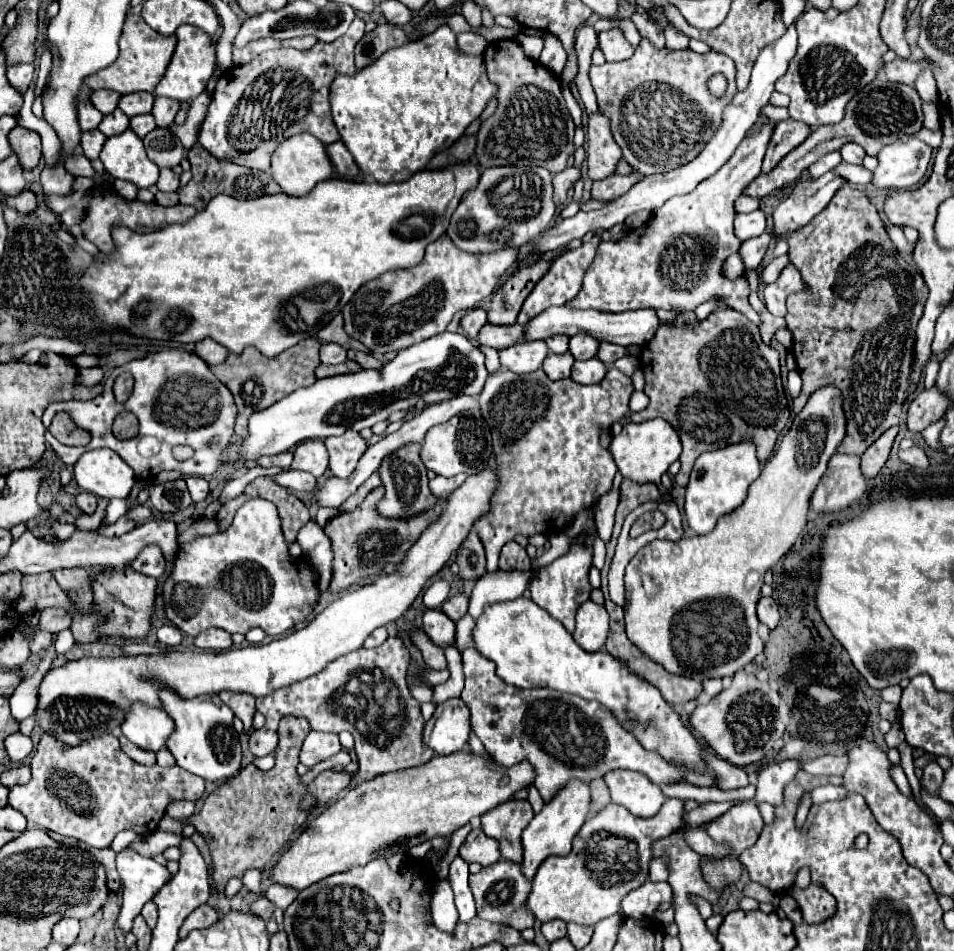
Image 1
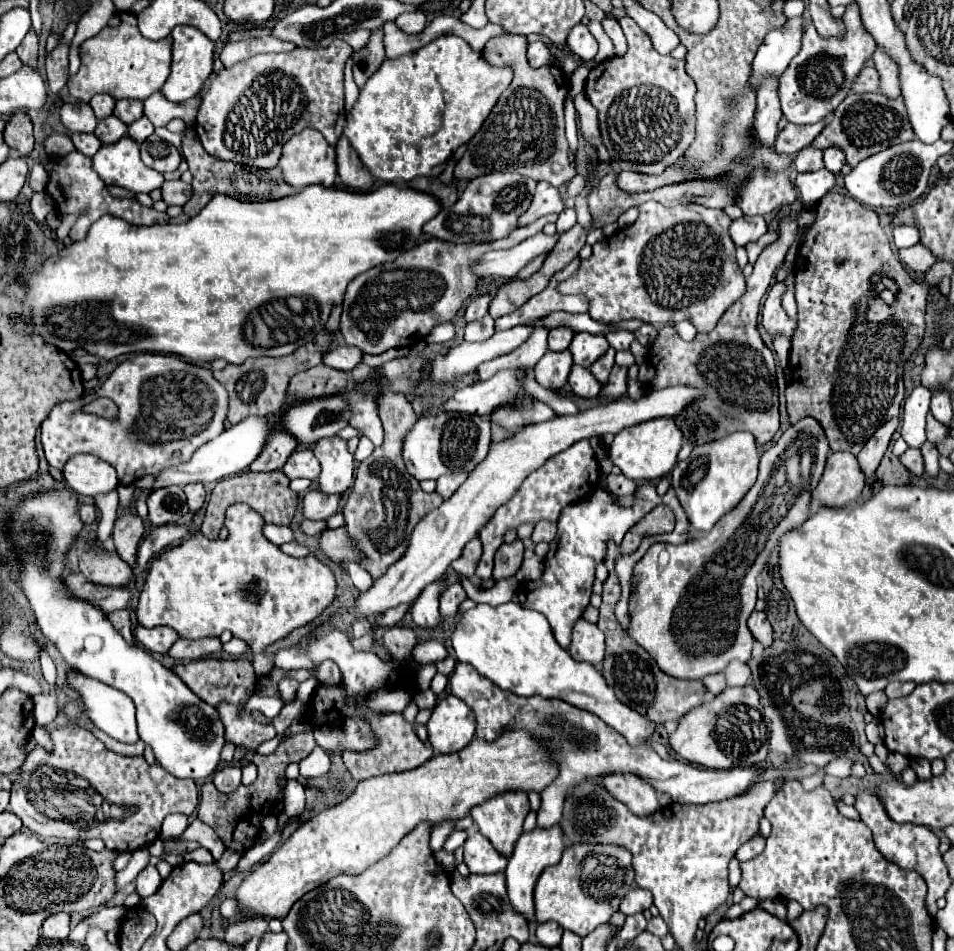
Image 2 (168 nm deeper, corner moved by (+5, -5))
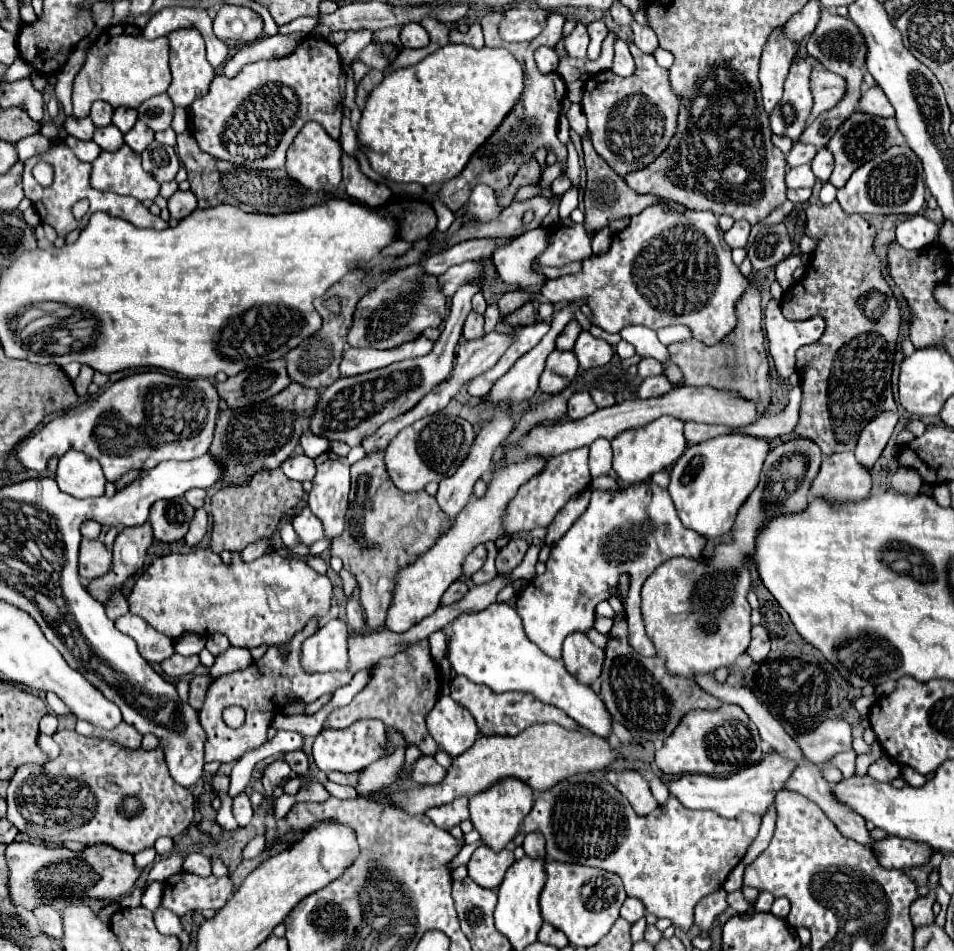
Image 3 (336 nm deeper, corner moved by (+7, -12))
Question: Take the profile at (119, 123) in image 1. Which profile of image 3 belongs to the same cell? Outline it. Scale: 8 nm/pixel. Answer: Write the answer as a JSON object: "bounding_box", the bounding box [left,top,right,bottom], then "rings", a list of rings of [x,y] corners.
{"bounding_box":[94,126,124,152],"rings":[[[104,126],[104,128],[98,128],[94,132],[94,142],[102,148],[102,150],[108,150],[108,152],[114,152],[118,150],[122,144],[124,144],[124,138],[122,138],[122,132],[116,128],[116,126]]]}

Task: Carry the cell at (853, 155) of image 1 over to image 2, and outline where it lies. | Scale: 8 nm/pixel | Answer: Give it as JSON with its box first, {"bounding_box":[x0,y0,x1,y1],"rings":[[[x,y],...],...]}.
{"bounding_box":[824,147,846,173],"rings":[[[828,147],[828,149],[824,149],[824,165],[826,165],[826,169],[840,173],[840,169],[846,165],[846,155],[842,151],[838,151],[836,147]]]}

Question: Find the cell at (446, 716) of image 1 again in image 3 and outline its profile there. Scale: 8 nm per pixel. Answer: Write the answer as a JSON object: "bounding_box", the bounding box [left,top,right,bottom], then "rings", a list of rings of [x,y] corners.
{"bounding_box":[426,696,478,756],"rings":[[[440,696],[426,718],[432,738],[450,756],[466,752],[478,738],[478,726],[472,714],[450,696]]]}

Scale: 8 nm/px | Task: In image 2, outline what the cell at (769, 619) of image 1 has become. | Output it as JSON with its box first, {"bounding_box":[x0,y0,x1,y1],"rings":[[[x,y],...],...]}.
{"bounding_box":[748,611,772,647],"rings":[[[754,611],[748,619],[748,629],[752,631],[754,639],[760,641],[764,647],[770,647],[772,645],[772,627],[766,619],[766,613],[764,611]]]}

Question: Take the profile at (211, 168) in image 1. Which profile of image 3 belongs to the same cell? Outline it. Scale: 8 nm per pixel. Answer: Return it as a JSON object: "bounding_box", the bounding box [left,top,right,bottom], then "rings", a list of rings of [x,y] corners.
{"bounding_box":[176,132,324,214],"rings":[[[182,132],[176,136],[176,150],[178,156],[188,170],[188,182],[190,190],[198,198],[198,208],[210,208],[218,204],[232,204],[238,206],[244,212],[256,212],[256,214],[286,214],[286,212],[300,212],[306,208],[316,206],[324,192],[312,194],[312,190],[302,188],[294,178],[288,176],[288,172],[282,170],[256,170],[248,166],[236,166],[224,160],[218,160],[206,152],[200,150],[196,138],[190,132]]]}

